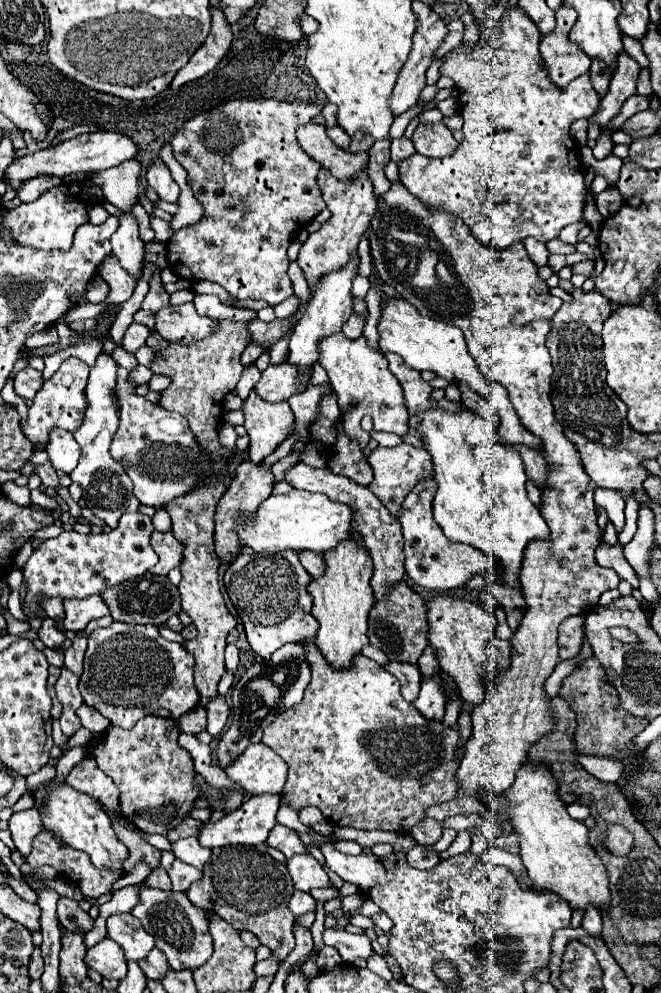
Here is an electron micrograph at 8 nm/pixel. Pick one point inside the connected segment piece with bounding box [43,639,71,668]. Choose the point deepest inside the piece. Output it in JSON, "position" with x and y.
{"position":[54,657]}

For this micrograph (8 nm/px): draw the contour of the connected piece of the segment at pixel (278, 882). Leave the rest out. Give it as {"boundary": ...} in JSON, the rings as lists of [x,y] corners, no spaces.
{"boundary":[[[224,846],[212,850],[212,856],[202,872],[204,878],[192,884],[186,892],[192,904],[216,912],[220,918],[230,920],[234,928],[250,930],[278,960],[284,960],[292,952],[294,914],[288,910],[288,898],[292,898],[294,884],[288,876],[286,864],[276,862],[264,848]]]}

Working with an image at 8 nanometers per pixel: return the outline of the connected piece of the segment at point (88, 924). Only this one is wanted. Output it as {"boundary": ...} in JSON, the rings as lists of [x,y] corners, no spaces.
{"boundary":[[[60,898],[58,918],[68,932],[88,934],[94,928],[94,918],[88,912],[84,912],[76,900],[70,898]]]}

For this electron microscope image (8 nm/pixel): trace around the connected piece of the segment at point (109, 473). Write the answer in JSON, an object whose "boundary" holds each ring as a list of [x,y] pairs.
{"boundary":[[[102,352],[90,370],[86,386],[86,410],[80,426],[74,432],[76,442],[82,446],[82,454],[78,466],[70,472],[70,478],[76,480],[84,490],[82,498],[86,506],[112,528],[116,528],[118,518],[124,512],[134,512],[142,506],[140,500],[136,500],[136,496],[132,494],[130,478],[124,474],[122,466],[110,456],[110,444],[118,428],[118,404],[112,398],[116,386],[116,368],[118,368],[116,360],[110,354]]]}

